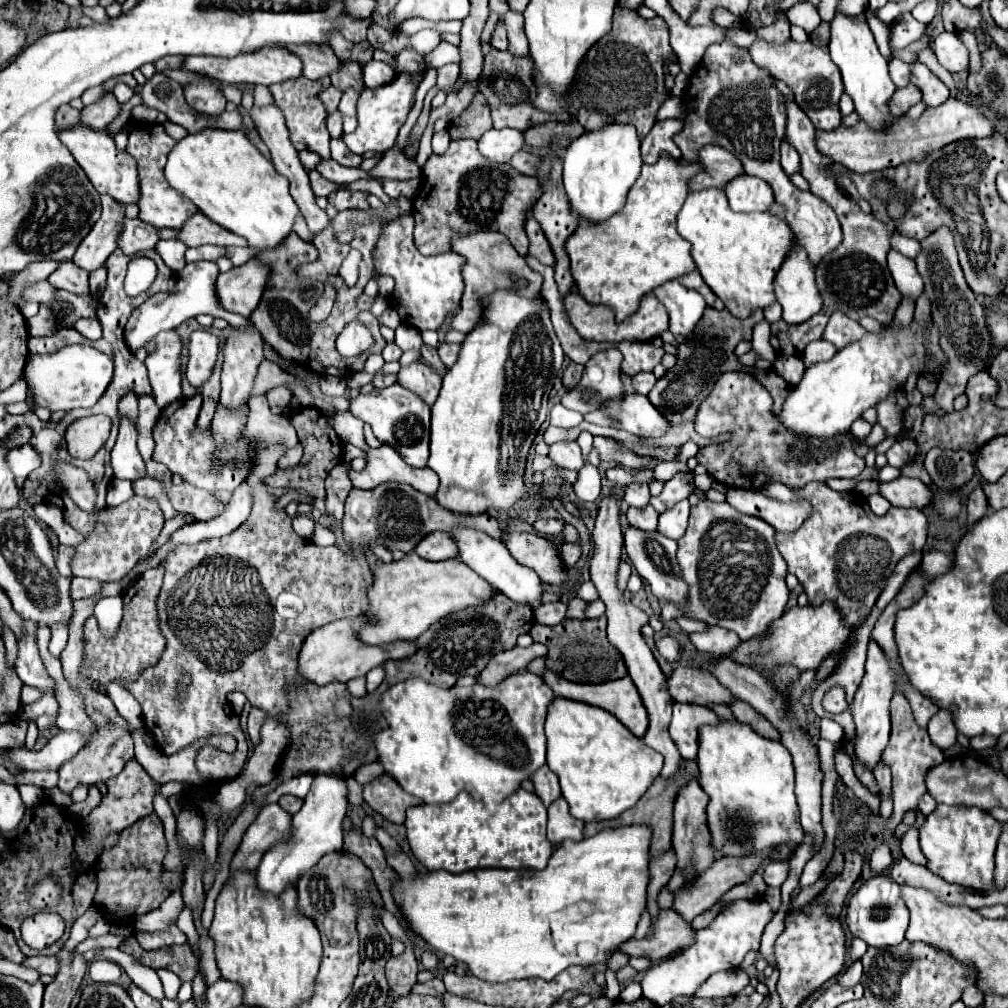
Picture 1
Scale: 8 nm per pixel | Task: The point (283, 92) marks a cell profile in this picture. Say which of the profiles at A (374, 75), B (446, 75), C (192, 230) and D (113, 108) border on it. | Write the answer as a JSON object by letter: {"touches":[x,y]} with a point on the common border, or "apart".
{"A":"apart","B":"apart","C":"apart","D":"apart"}

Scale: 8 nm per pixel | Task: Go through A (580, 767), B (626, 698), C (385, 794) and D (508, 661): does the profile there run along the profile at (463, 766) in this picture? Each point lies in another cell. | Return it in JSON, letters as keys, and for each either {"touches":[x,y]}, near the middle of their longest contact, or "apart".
{"A":{"touches":[544,729]},"B":{"touches":[547,685]},"C":{"touches":[402,788]},"D":{"touches":[502,680]}}

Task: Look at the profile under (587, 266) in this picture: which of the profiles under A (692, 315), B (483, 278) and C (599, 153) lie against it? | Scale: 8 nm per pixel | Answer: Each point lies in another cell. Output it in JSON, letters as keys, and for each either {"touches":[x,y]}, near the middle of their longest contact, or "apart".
{"A":{"touches":[662,283]},"B":"apart","C":{"touches":[624,202]}}

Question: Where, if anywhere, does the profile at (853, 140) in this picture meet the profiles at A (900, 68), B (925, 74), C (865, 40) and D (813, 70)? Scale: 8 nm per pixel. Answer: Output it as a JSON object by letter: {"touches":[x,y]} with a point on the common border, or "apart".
{"A":"apart","B":{"touches":[938,105]},"C":{"touches":[881,129]},"D":{"touches":[827,129]}}

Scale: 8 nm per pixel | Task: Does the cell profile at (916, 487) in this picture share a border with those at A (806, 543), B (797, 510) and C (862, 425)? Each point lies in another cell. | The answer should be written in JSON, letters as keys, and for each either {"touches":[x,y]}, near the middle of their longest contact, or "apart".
{"A":{"touches":[908,507]},"B":"apart","C":"apart"}

